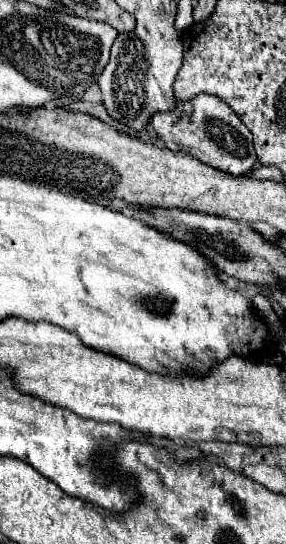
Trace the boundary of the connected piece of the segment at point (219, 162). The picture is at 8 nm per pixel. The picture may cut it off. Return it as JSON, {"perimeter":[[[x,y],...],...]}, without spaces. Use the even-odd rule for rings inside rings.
{"perimeter":[[[199,94],[189,102],[179,100],[175,110],[155,114],[151,118],[151,126],[169,150],[185,152],[211,168],[223,170],[225,174],[247,176],[257,162],[251,132],[239,120],[239,116],[217,96]]]}

